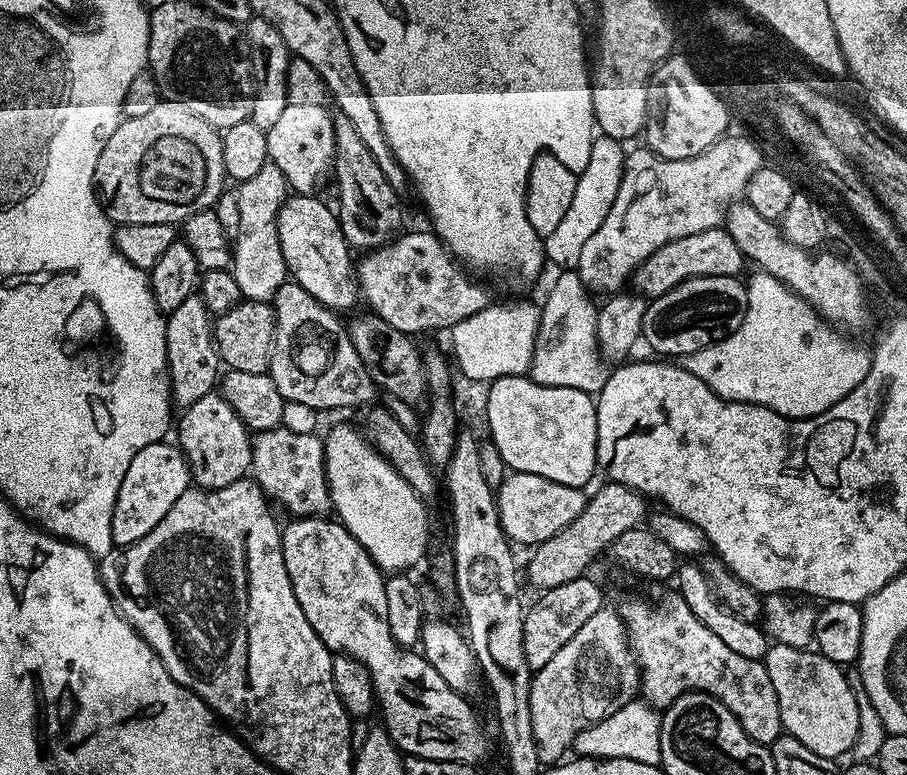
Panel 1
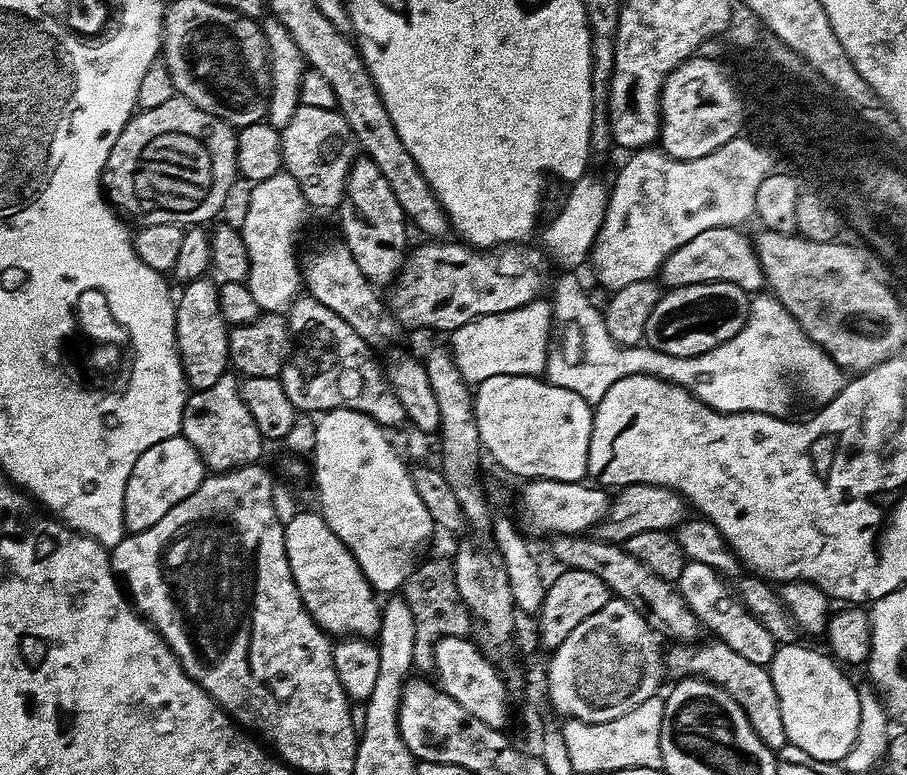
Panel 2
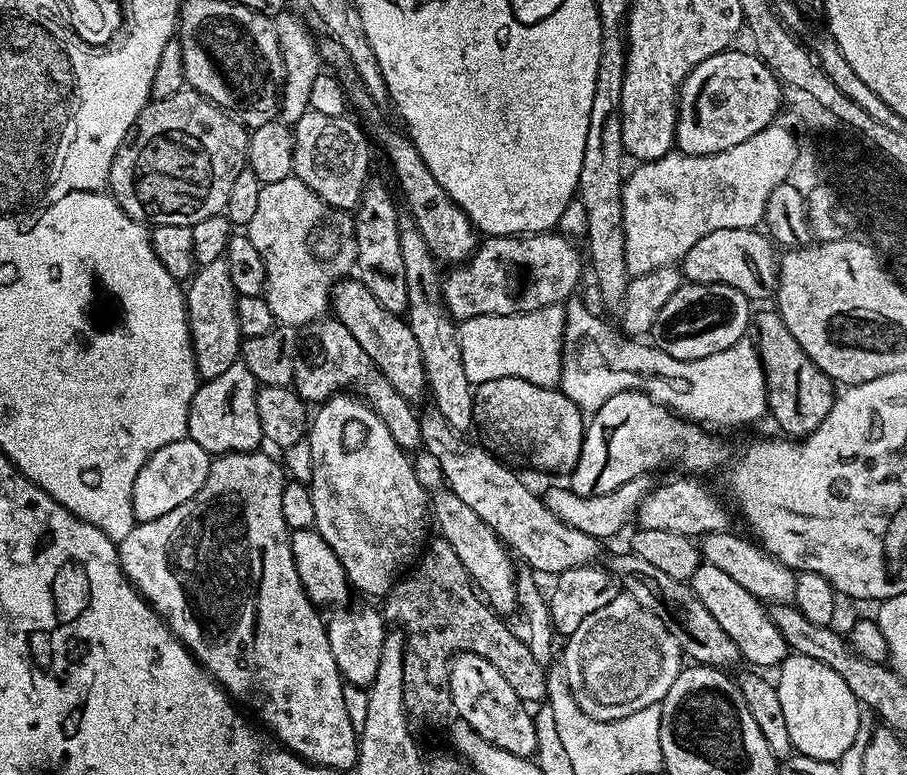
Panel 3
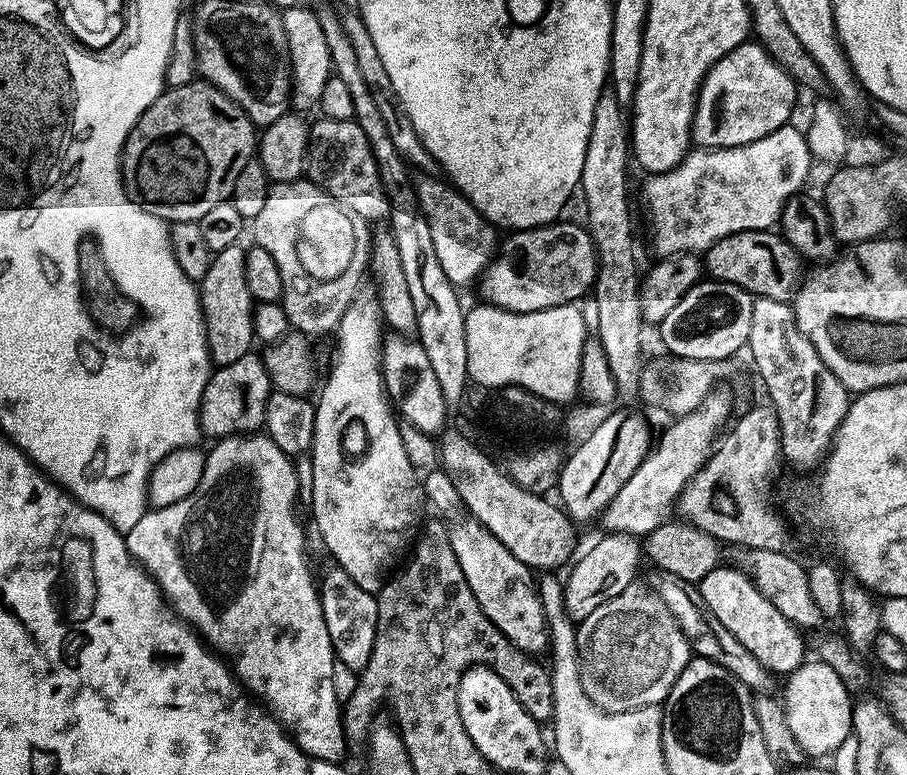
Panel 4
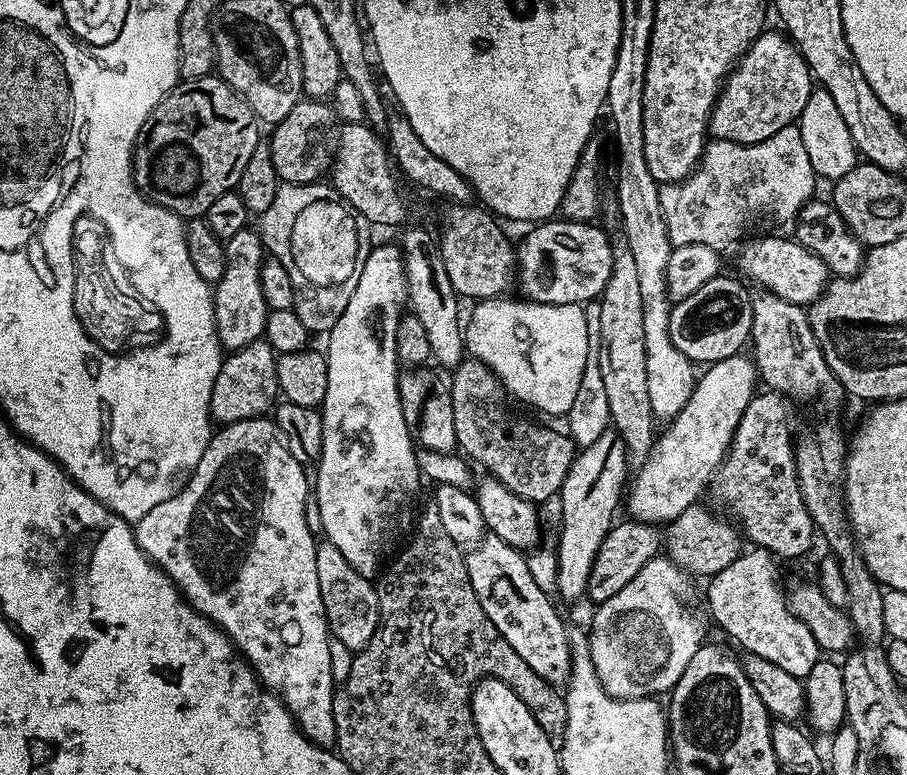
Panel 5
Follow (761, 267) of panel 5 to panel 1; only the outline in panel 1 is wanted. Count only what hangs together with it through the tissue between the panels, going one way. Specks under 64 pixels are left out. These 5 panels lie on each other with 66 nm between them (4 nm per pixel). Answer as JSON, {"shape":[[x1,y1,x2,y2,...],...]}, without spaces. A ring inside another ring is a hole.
{"shape":[[721,226,702,230,698,234,686,234,686,238,666,242,666,246,654,250,654,254,650,254,650,258,646,258,646,262,642,262,632,272,630,288,635,295,653,301,662,294,674,290,674,286,695,276,739,277,744,267,746,261,742,250,738,250,734,238,730,238,728,229]]}

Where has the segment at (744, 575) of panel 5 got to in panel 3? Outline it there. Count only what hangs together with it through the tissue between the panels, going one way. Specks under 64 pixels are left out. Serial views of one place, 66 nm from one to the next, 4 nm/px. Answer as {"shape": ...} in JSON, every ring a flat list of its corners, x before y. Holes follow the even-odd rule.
{"shape":[[701,562,698,570,694,570,690,583,702,606,706,606,706,610,714,614,718,626,722,626,722,630,730,634,734,646,738,646,741,657,752,663,749,665,760,670,775,669,790,655,789,646,782,638,778,626,774,626,774,622,768,616,768,608,754,594,750,594,746,586,738,586,738,582,730,578,730,574,718,570,718,566]]}

